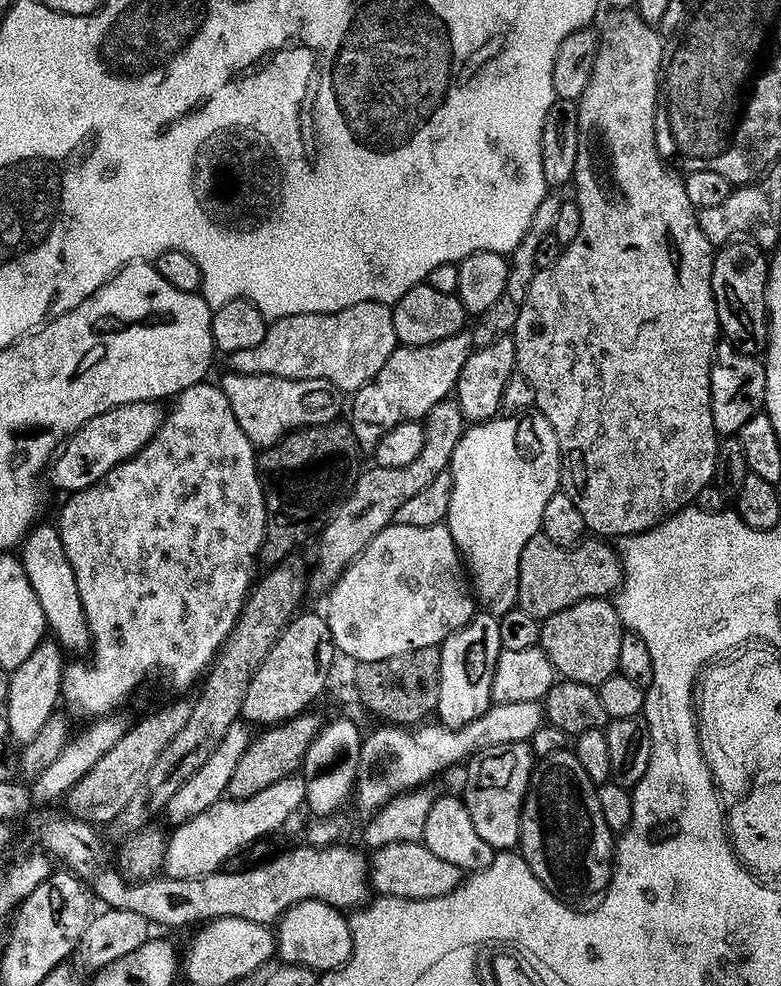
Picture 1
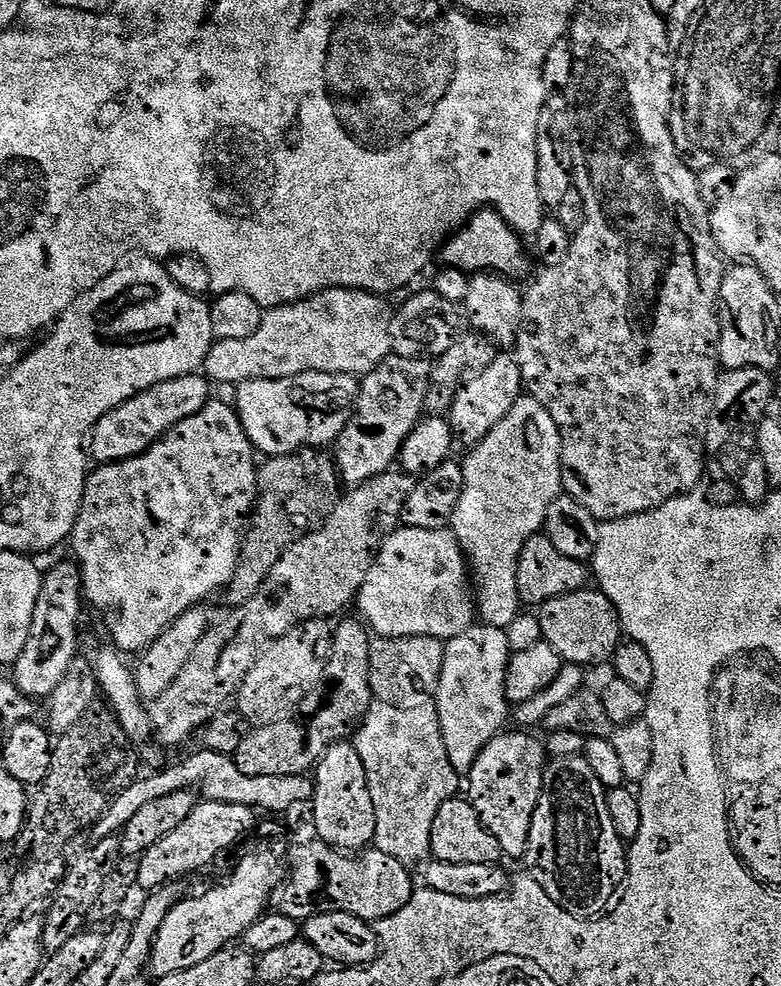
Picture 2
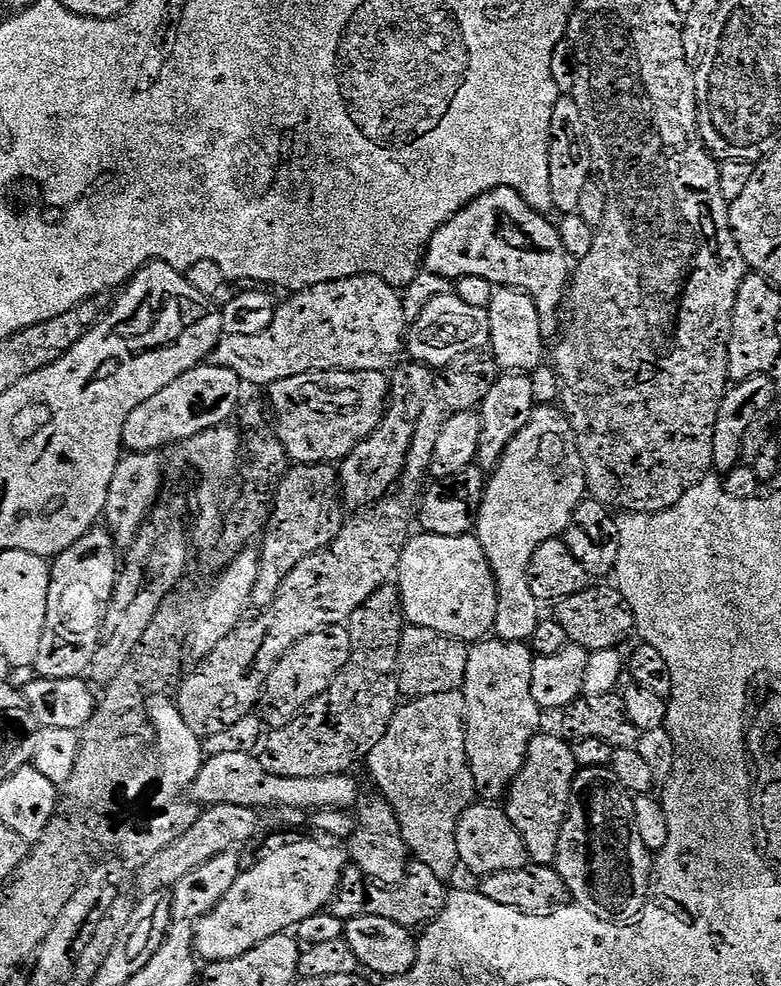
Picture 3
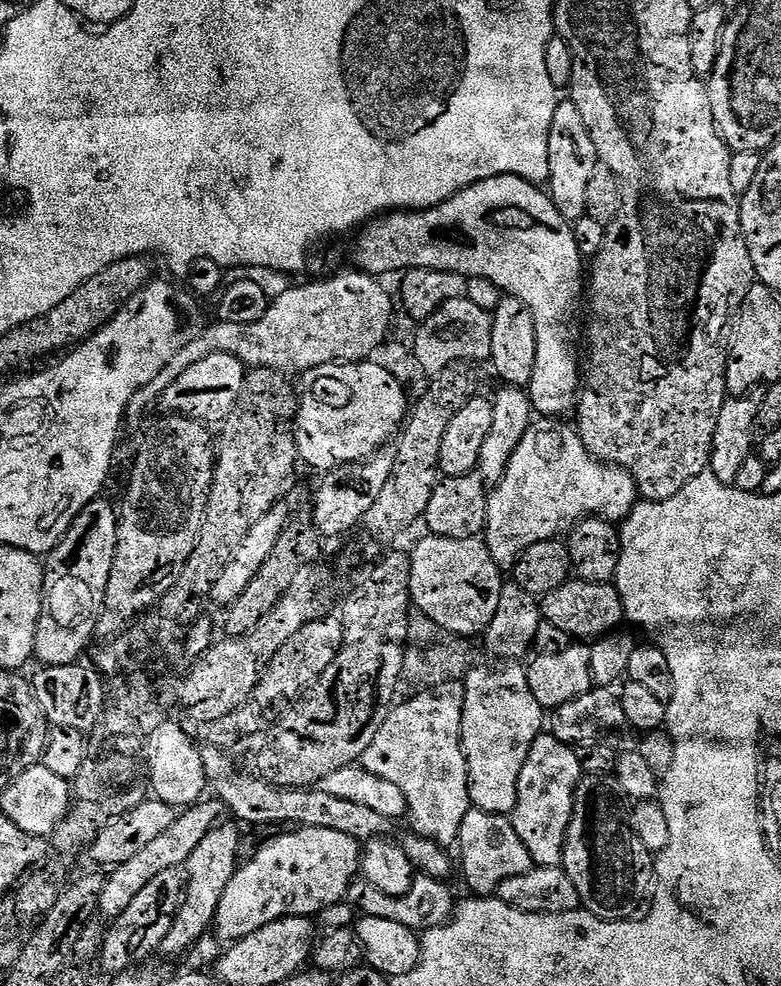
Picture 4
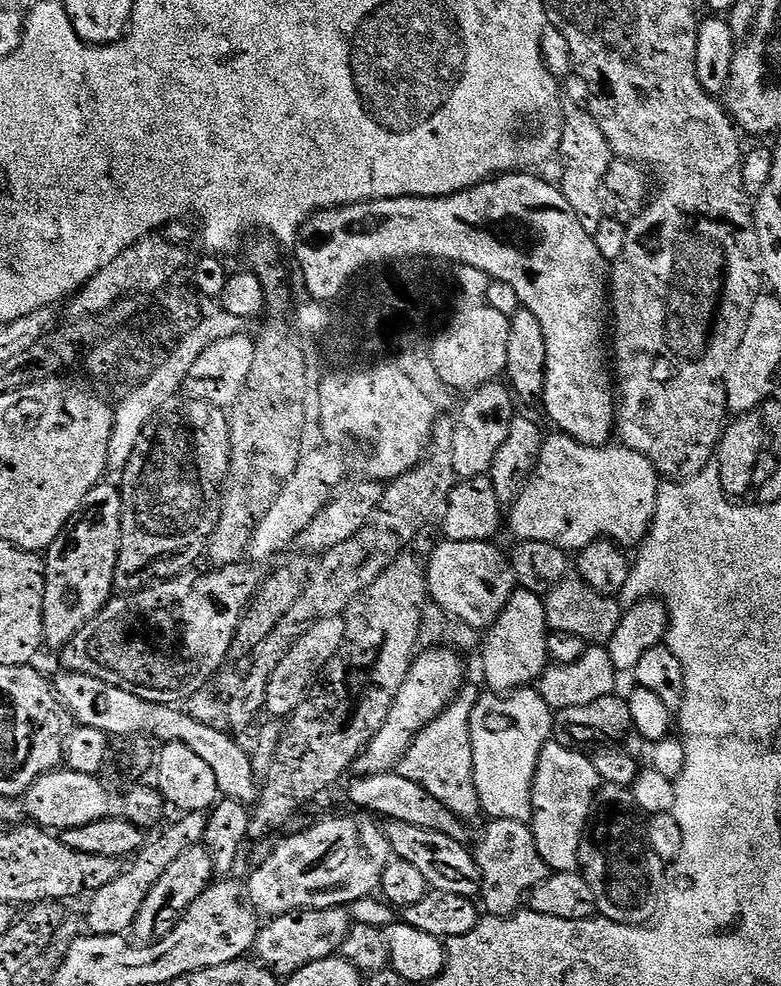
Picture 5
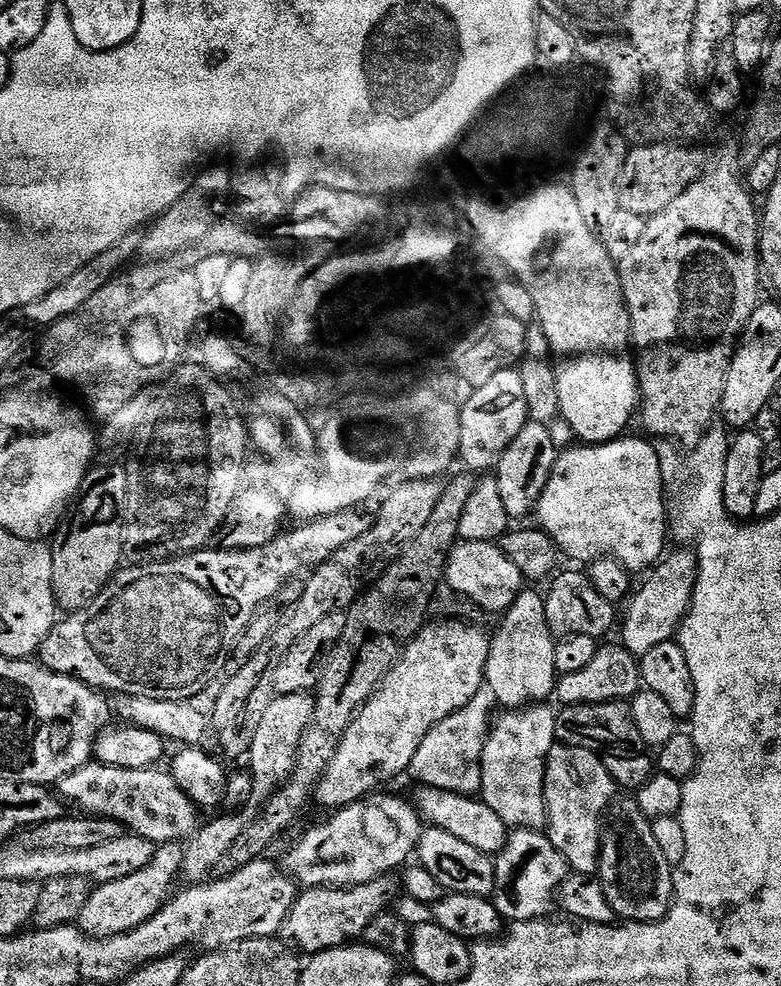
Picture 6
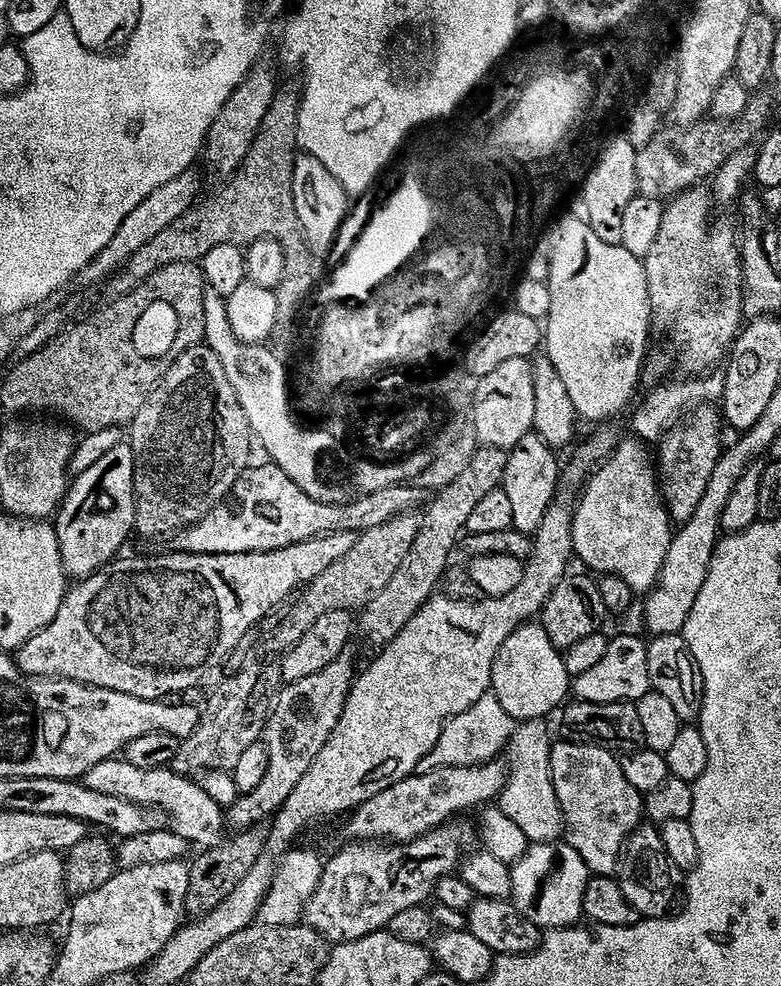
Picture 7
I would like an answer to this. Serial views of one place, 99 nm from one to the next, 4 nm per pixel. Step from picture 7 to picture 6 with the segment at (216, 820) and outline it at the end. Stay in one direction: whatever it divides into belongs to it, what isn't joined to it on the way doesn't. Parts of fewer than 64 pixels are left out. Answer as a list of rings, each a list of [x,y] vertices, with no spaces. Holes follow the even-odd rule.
[[[89,762],[60,781],[58,795],[61,801],[81,808],[81,813],[114,820],[129,833],[148,839],[157,846],[187,841],[198,828],[197,804],[179,788],[171,774],[160,771],[156,768],[126,770]]]

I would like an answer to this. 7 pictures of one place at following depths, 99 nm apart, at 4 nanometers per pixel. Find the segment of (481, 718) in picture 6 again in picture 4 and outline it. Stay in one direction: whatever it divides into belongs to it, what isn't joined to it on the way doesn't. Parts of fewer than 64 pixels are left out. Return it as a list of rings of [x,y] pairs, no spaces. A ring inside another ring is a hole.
[[[437,686],[420,693],[408,705],[397,703],[382,722],[374,742],[365,750],[362,767],[378,778],[394,783],[408,800],[408,812],[416,817],[412,820],[411,831],[417,836],[425,836],[436,844],[452,846],[459,841],[460,827],[466,814],[472,808],[468,789],[468,763],[464,757],[464,747],[460,741],[462,730],[463,691],[452,686]]]

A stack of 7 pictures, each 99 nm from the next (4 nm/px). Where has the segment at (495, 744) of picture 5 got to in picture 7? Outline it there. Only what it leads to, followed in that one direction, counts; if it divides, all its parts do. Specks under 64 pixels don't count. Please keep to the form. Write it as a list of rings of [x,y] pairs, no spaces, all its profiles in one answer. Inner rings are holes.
[[[529,720],[521,723],[517,727],[516,733],[512,736],[512,741],[506,749],[508,756],[508,785],[502,788],[498,797],[498,808],[502,816],[509,820],[513,829],[521,832],[525,841],[533,840],[536,846],[542,844],[555,845],[562,836],[562,809],[560,800],[556,797],[554,782],[552,781],[552,749],[554,739],[548,733],[547,723],[544,720]]]

